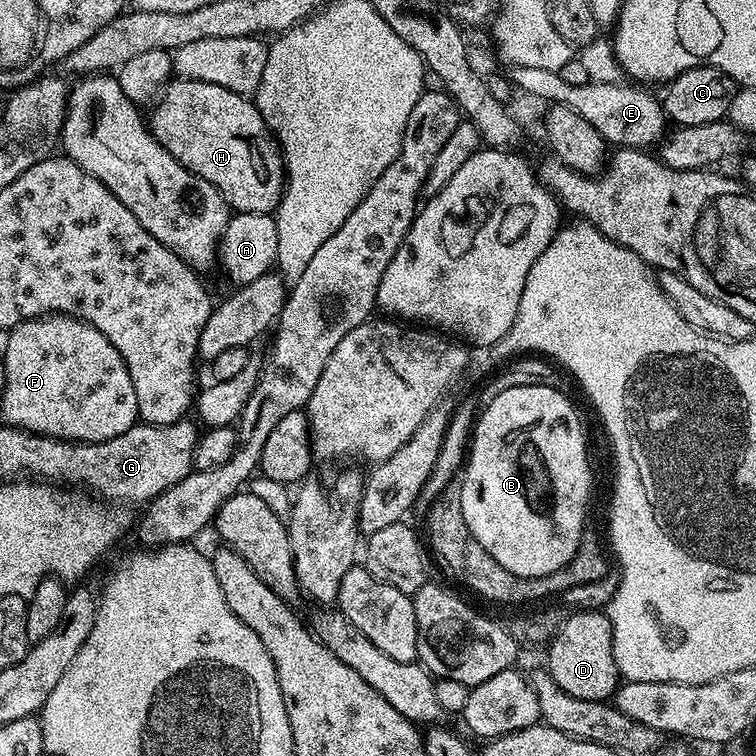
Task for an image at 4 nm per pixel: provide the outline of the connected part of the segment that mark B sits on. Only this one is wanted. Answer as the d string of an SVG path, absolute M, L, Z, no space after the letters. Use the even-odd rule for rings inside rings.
M523 384L514 386L510 390L502 390L492 400L483 405L484 413L479 413L474 424L474 431L470 436L470 451L466 456L466 463L462 468L462 518L466 518L466 526L470 526L470 534L478 538L478 542L498 562L498 566L506 566L510 574L518 574L522 578L542 578L554 574L565 568L574 558L581 540L586 535L584 529L584 515L588 512L588 491L592 488L592 468L588 465L588 444L584 441L584 428L580 425L580 416L576 408L567 400L565 393L550 386L538 384Z

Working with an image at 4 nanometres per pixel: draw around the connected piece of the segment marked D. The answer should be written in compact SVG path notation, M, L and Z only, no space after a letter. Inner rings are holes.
M576 612L565 619L552 643L547 645L548 664L546 671L574 698L607 701L615 693L622 677L616 670L612 649L612 623L600 612Z

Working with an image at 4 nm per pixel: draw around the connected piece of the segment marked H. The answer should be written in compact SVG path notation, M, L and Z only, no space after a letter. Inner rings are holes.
M172 78L164 85L151 108L150 131L152 137L176 161L182 166L186 166L186 170L190 170L198 178L210 182L210 186L214 186L218 190L218 194L222 194L222 198L233 213L275 213L276 208L280 205L280 200L284 197L286 183L284 158L280 154L280 145L276 143L276 137L268 129L262 114L249 97L234 94L234 90L226 90L226 86L214 86L214 82Z

